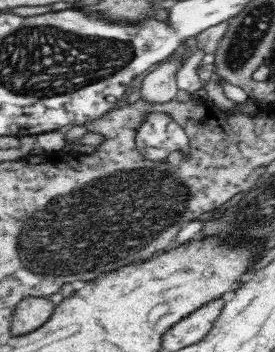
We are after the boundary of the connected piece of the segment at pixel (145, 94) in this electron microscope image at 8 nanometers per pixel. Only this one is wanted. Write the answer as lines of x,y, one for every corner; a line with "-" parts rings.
193,44
182,46
172,56
160,62
158,67
144,77
141,87
141,97
150,102
165,102
176,98
178,91
177,75
184,67
186,59
194,50

